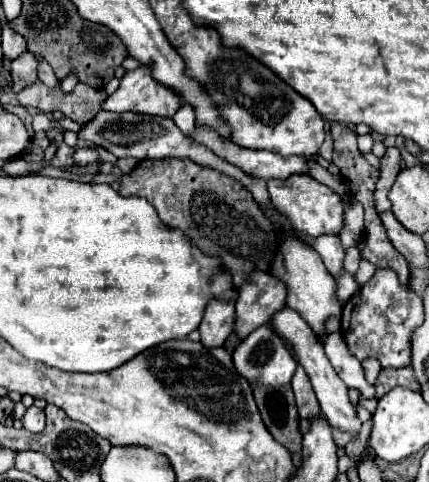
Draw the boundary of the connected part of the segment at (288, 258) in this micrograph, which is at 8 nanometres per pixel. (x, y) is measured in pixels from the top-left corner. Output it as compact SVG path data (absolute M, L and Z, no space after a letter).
M289 233L289 237L281 243L277 259L273 261L273 275L287 283L287 307L293 307L319 337L325 337L323 323L331 315L341 315L341 303L335 297L335 279L325 269L319 253Z

